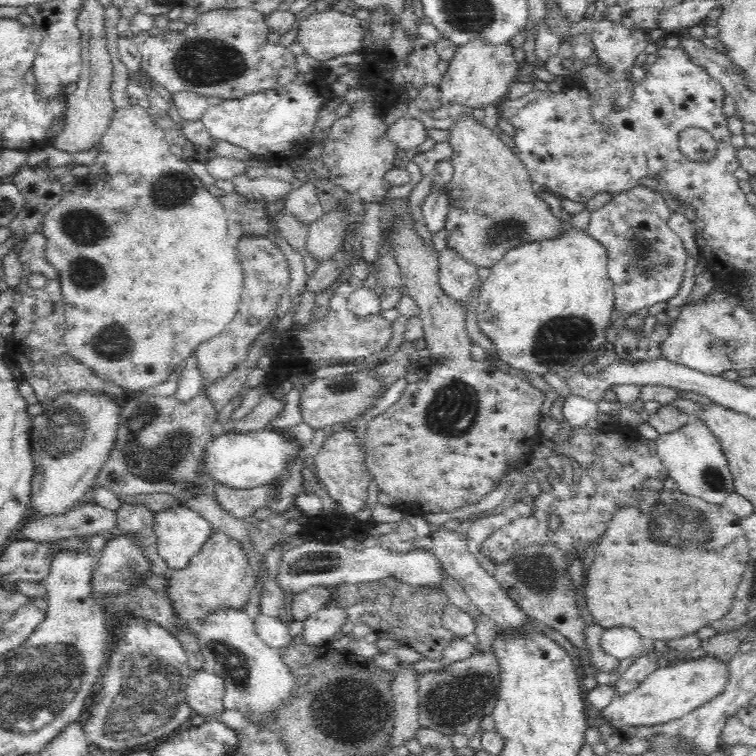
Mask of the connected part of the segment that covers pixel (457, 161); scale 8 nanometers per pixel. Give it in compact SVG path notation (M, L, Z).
M456 108L452 112L454 120L450 130L448 141L452 150L451 164L453 165L453 178L449 183L454 189L450 196L451 204L447 216L445 228L450 232L447 246L456 248L468 261L478 267L492 267L502 260L504 254L511 248L542 240L542 238L554 238L554 234L560 232L561 220L554 216L545 202L539 200L536 194L537 187L534 185L530 173L510 148L490 128L482 124L480 114L471 109Z

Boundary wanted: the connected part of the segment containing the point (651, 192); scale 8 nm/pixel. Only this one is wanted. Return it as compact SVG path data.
M631 187L605 206L591 212L589 235L610 251L610 278L614 281L614 310L618 316L634 316L642 310L678 296L684 280L688 255L682 239L670 228L670 208L661 190Z

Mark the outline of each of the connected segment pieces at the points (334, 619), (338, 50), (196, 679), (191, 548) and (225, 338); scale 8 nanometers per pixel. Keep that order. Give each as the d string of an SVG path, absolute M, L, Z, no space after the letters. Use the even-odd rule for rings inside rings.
M336 600L320 610L320 612L312 614L303 621L304 632L301 638L305 646L325 646L333 642L334 636L341 632L342 626L347 622L347 615L337 606Z
M322 7L301 21L295 42L302 45L306 56L323 63L337 56L352 54L360 48L364 34L361 22L354 14L348 15L331 8Z
M206 670L194 671L185 688L188 704L195 713L207 719L220 718L225 708L223 698L226 683L220 676Z
M180 504L166 506L164 510L158 510L158 512L154 513L152 526L157 536L159 555L167 562L170 568L175 570L186 566L190 557L194 556L204 546L204 542L212 534L211 524L206 518L194 512L191 508Z
M248 232L234 243L244 277L238 312L232 322L218 336L198 344L198 348L194 350L200 365L200 372L208 382L232 372L232 369L240 364L240 360L244 360L252 342L263 332L265 327L272 324L273 318L276 316L278 301L292 284L290 264L288 264L281 248L272 242L267 234Z

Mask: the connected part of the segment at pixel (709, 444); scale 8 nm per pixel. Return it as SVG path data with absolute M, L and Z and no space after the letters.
M692 420L676 432L660 434L654 441L669 476L678 484L680 492L713 505L722 505L726 498L735 492L733 476L722 453L722 447L702 421Z

